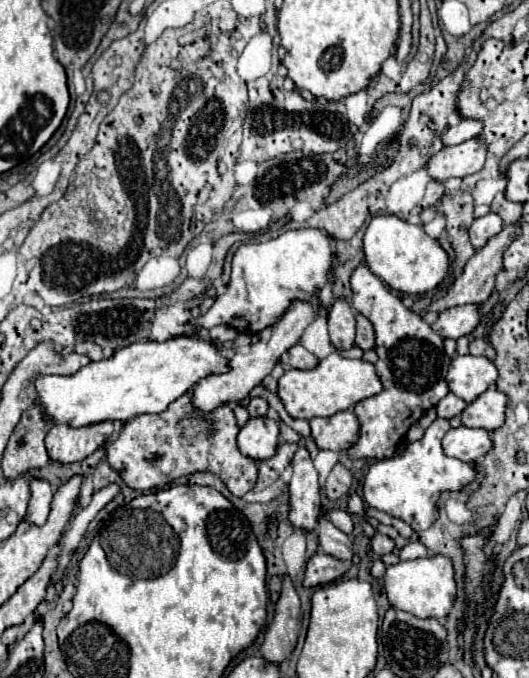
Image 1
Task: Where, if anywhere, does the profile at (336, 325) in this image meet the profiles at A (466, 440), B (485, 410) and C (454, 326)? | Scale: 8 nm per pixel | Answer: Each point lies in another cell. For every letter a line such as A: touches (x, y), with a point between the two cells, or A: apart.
A: apart
B: apart
C: apart

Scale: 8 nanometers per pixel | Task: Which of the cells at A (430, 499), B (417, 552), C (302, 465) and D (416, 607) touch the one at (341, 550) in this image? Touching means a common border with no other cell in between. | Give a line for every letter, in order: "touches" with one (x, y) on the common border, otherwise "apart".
A: apart
B: apart
C: touches (318, 520)
D: apart

